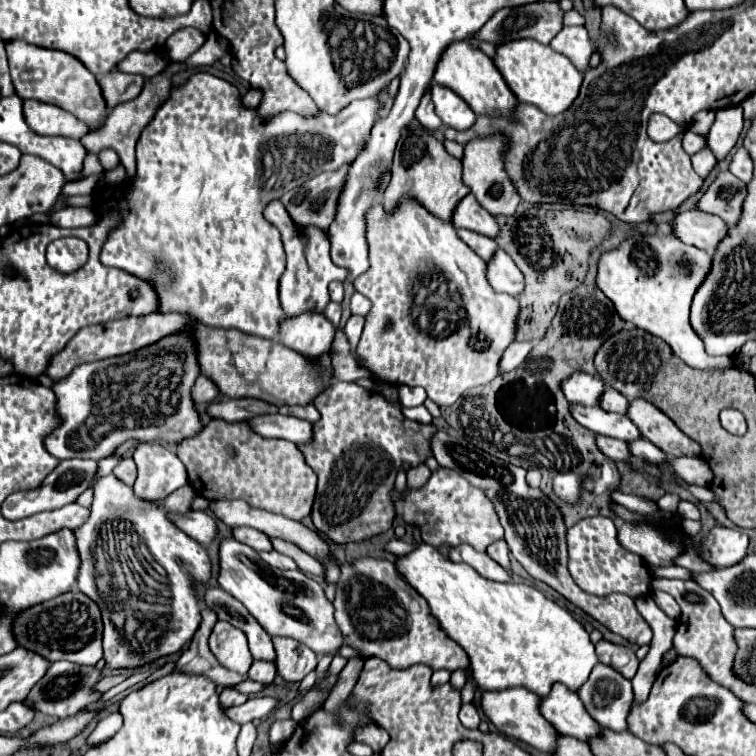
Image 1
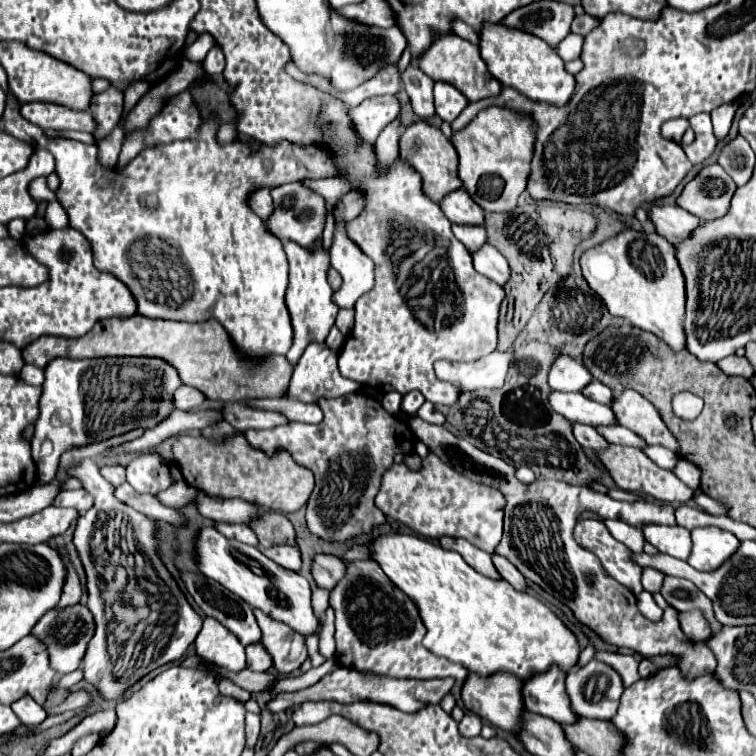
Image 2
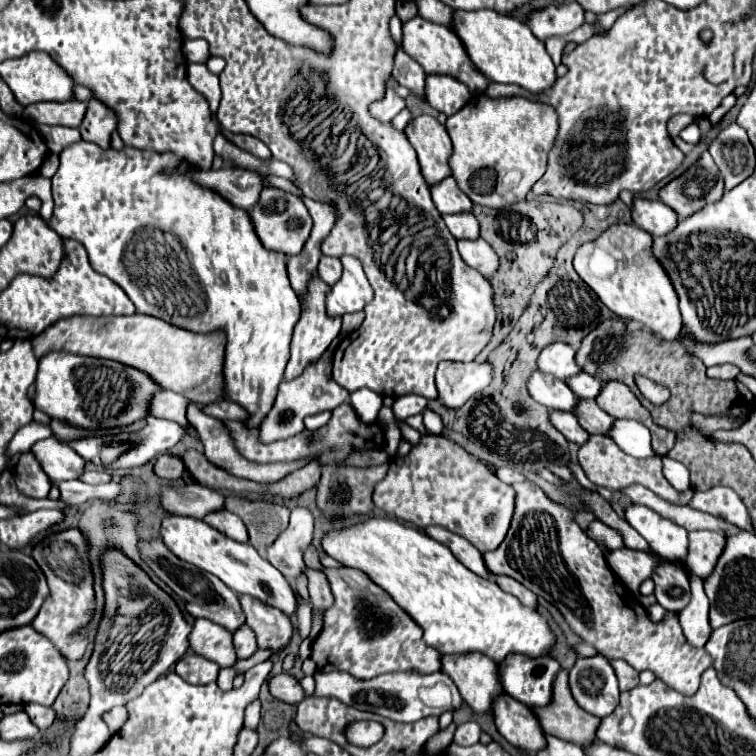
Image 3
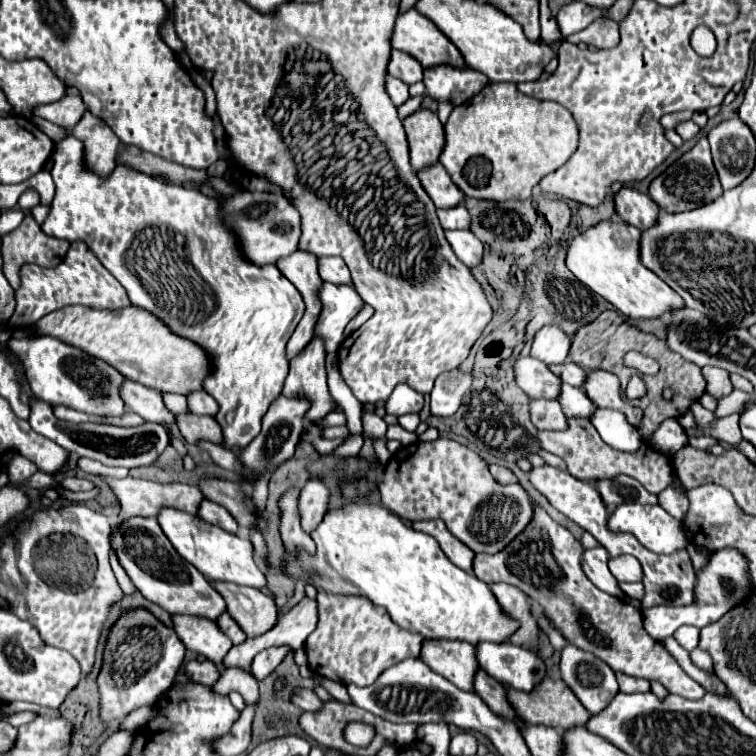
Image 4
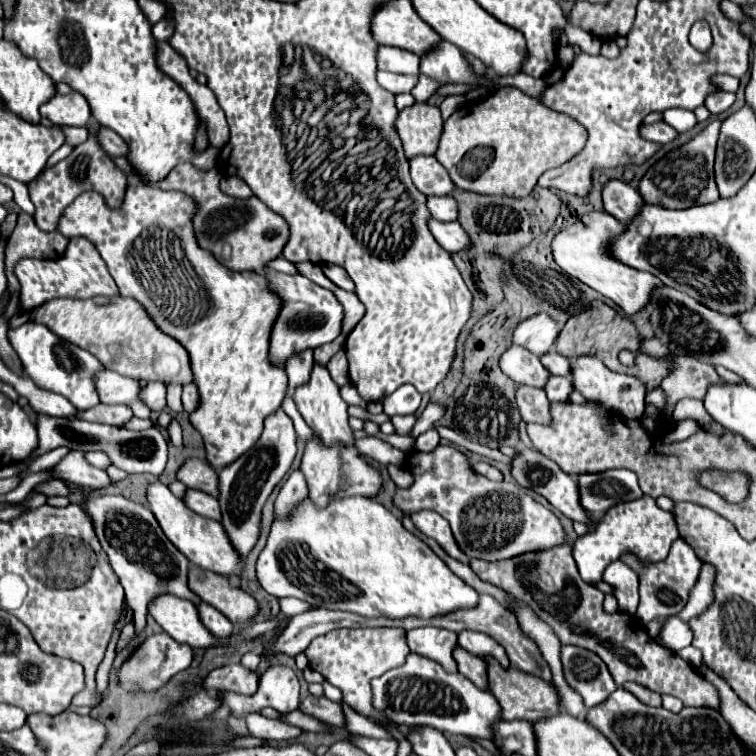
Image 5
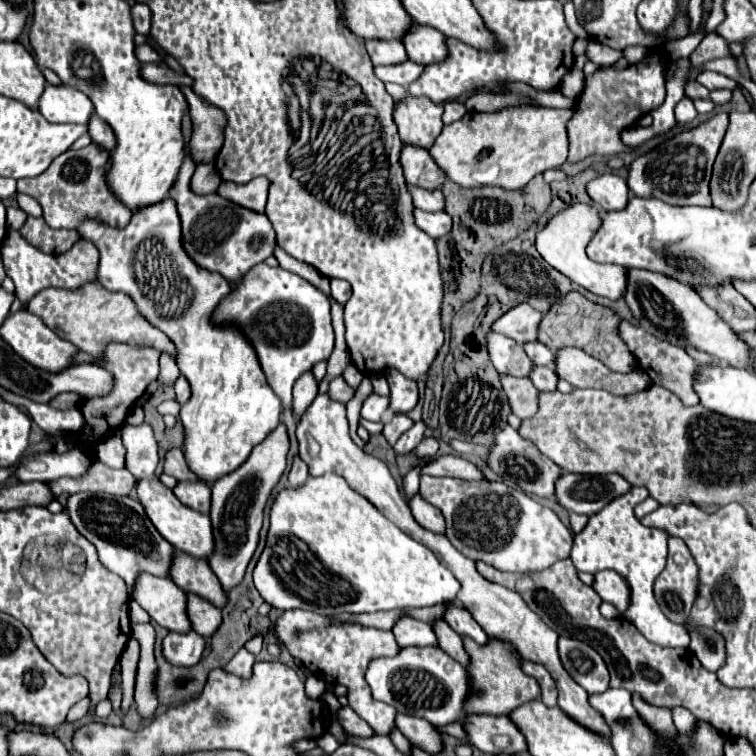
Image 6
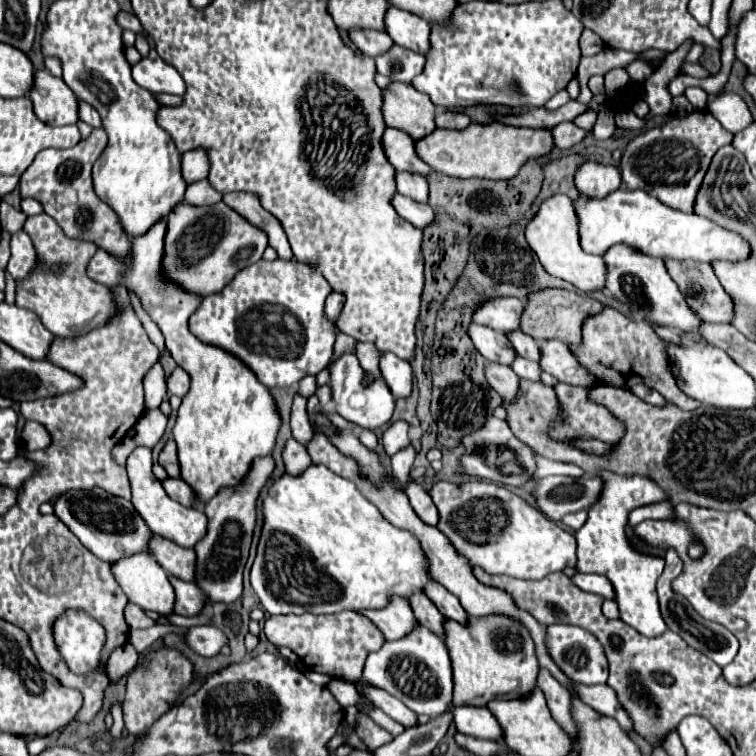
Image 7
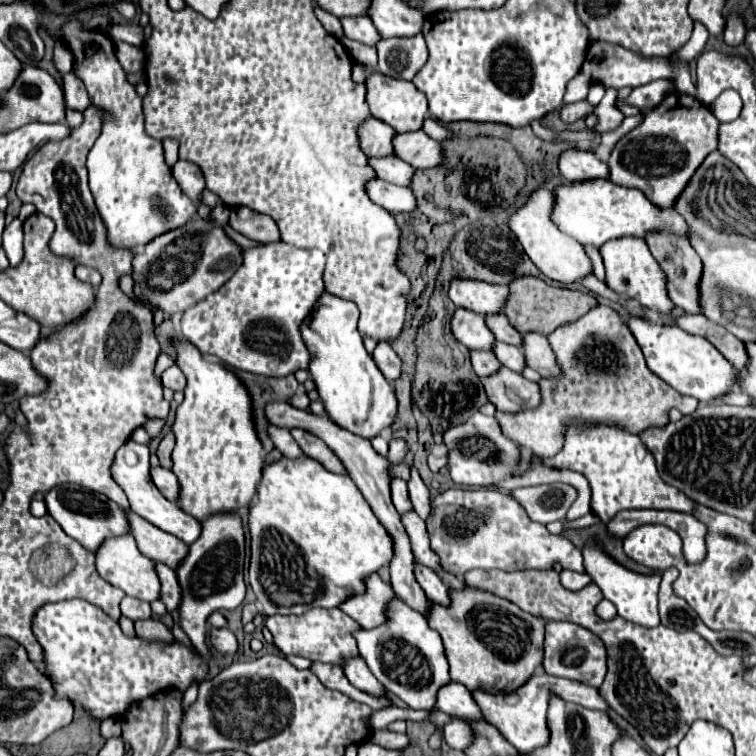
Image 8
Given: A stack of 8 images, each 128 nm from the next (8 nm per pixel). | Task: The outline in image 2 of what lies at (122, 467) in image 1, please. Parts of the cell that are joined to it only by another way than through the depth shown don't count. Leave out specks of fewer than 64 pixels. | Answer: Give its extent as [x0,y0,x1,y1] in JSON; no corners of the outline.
[100,464,126,486]

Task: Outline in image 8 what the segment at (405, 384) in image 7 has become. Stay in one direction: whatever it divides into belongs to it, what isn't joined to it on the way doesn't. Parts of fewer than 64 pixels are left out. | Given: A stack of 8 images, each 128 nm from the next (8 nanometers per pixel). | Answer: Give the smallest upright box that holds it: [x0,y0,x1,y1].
[372,342,402,382]

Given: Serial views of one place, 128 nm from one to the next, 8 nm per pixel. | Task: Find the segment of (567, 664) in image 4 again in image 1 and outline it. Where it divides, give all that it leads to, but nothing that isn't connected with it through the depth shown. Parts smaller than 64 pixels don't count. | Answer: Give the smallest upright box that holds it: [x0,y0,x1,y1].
[576,664,632,730]

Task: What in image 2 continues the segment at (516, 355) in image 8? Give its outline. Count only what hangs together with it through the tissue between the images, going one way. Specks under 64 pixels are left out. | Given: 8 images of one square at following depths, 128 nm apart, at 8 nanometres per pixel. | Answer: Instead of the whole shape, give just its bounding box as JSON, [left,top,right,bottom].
[596,424,646,448]

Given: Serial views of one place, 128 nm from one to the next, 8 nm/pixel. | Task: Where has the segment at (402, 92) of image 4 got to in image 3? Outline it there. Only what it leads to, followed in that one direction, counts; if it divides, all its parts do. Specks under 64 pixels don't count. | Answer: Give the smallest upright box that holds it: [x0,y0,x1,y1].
[370,88,404,122]

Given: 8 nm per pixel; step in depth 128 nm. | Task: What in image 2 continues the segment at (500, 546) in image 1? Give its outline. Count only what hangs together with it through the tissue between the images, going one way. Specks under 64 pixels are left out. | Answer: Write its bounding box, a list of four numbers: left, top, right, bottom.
[492,554,526,592]

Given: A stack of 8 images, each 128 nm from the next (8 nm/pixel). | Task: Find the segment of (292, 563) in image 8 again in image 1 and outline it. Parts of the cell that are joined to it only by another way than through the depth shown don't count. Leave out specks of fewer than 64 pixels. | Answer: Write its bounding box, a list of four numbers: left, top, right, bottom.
[394,544,598,694]

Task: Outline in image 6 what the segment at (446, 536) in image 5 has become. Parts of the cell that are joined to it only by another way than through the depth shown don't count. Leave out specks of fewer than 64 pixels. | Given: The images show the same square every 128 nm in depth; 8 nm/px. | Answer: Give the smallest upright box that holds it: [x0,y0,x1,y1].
[410,494,446,534]

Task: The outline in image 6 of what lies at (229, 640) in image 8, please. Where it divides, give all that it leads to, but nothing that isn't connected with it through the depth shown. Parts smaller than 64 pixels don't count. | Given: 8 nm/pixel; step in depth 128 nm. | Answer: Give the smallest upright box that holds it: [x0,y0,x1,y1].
[162,630,206,666]

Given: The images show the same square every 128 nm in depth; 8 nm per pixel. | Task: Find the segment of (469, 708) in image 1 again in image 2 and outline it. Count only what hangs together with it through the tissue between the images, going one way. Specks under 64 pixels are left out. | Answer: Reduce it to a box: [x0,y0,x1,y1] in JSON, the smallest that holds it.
[458,714,482,738]

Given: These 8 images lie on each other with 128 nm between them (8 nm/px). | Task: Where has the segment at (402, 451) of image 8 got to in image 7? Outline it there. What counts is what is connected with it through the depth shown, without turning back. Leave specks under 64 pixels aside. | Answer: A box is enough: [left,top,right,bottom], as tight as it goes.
[382,420,410,456]

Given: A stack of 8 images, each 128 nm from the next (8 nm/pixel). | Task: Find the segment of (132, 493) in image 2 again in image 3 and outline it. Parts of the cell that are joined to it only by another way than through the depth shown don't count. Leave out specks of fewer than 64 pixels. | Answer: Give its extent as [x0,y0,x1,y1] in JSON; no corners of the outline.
[50,480,120,506]

